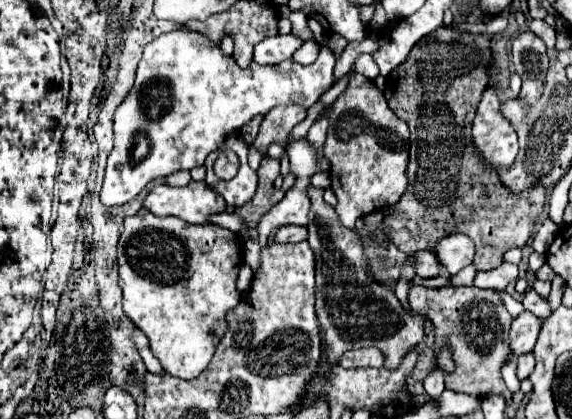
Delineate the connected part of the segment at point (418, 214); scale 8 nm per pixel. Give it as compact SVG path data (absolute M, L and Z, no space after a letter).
M441 27L439 31L427 35L419 41L409 57L395 67L387 77L387 87L383 91L391 111L409 125L411 131L411 147L409 147L409 165L407 177L409 185L399 203L393 205L393 211L385 217L383 227L385 235L391 243L397 245L399 251L411 255L419 249L435 249L435 245L451 233L465 233L477 247L475 267L477 271L489 271L503 263L505 251L513 247L523 247L531 237L537 217L545 205L543 187L535 187L533 191L525 191L523 195L511 195L507 187L499 181L497 175L485 173L471 141L471 123L481 101L481 95L487 87L487 69L493 61L491 57L491 37L475 35L475 33L459 33L451 27Z

